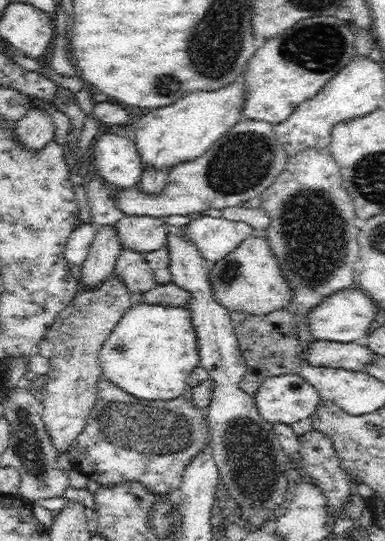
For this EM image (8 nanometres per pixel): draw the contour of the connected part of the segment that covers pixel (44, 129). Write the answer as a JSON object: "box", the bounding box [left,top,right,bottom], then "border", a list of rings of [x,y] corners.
{"box":[16,102,55,152],"border":[[[35,102],[25,115],[16,121],[16,133],[19,144],[33,152],[43,149],[55,137],[55,123],[49,111],[40,109]]]}

